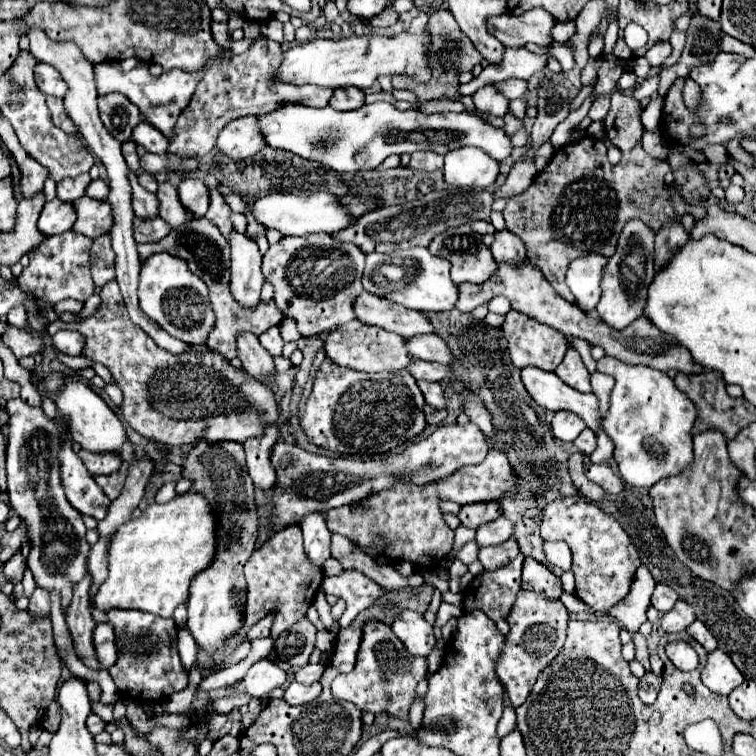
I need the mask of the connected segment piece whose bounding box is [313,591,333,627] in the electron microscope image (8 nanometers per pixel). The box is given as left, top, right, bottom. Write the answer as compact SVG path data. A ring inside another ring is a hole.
M319 591L319 595L315 597L313 605L315 605L315 609L319 611L321 623L323 623L325 627L331 627L331 623L333 623L333 617L331 617L331 605L327 603L327 599L325 599L325 593L323 593L323 591Z

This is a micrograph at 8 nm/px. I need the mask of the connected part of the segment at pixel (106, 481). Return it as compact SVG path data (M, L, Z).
M123 461L119 471L115 471L113 475L93 475L95 483L105 491L105 495L113 501L119 497L121 489L123 489L123 483L125 483L125 477L127 477L127 463Z

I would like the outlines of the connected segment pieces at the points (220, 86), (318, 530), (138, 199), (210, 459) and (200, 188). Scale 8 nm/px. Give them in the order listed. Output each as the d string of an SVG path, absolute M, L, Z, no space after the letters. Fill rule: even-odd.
M259 39L245 53L225 57L221 63L213 63L205 69L189 105L179 115L175 127L175 139L181 147L191 147L191 155L207 155L217 141L219 131L233 119L243 115L265 115L285 103L299 103L307 107L327 107L329 89L315 85L291 85L277 79L277 69L283 61L281 45L269 39Z
M309 513L301 523L303 539L305 539L305 555L317 567L331 557L331 531L325 525L325 519L319 513Z
M127 169L127 177L129 177L129 183L131 183L131 203L133 203L133 211L137 217L157 217L157 197L149 191L145 191L139 183L137 183L137 175L135 171Z
M205 441L197 443L193 451L187 455L183 475L195 481L191 491L205 495L205 499L211 501L221 519L217 559L205 571L195 575L191 583L191 595L187 601L189 609L187 629L193 635L195 643L209 657L213 657L219 649L225 647L227 639L239 633L243 623L247 601L247 583L243 577L243 565L247 563L247 559L255 549L259 515L241 443L215 443L215 445L209 445Z
M183 179L177 187L181 205L195 217L205 217L209 207L209 191L199 179Z

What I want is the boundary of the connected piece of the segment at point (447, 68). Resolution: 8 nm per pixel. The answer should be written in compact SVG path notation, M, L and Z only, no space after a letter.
M437 9L429 17L429 31L433 35L433 55L429 55L429 61L433 67L431 81L427 85L419 85L419 83L413 83L411 79L401 79L401 75L395 75L393 87L413 91L419 97L419 101L429 101L429 99L439 99L439 97L457 97L457 85L459 85L457 75L461 71L467 71L469 67L473 67L473 63L481 63L483 61L481 53L463 35L463 31L457 27L455 17L447 9Z

